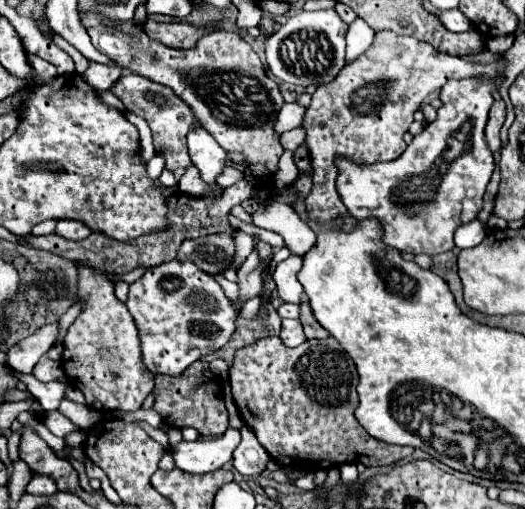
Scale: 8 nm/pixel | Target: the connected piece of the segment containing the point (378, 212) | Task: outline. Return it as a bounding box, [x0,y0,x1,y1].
[337,55,507,255]

